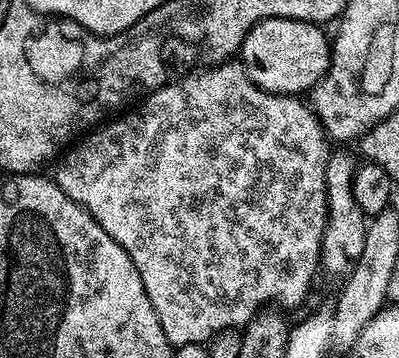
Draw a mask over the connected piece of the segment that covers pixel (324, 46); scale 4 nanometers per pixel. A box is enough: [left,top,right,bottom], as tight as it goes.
[238,19,332,96]

